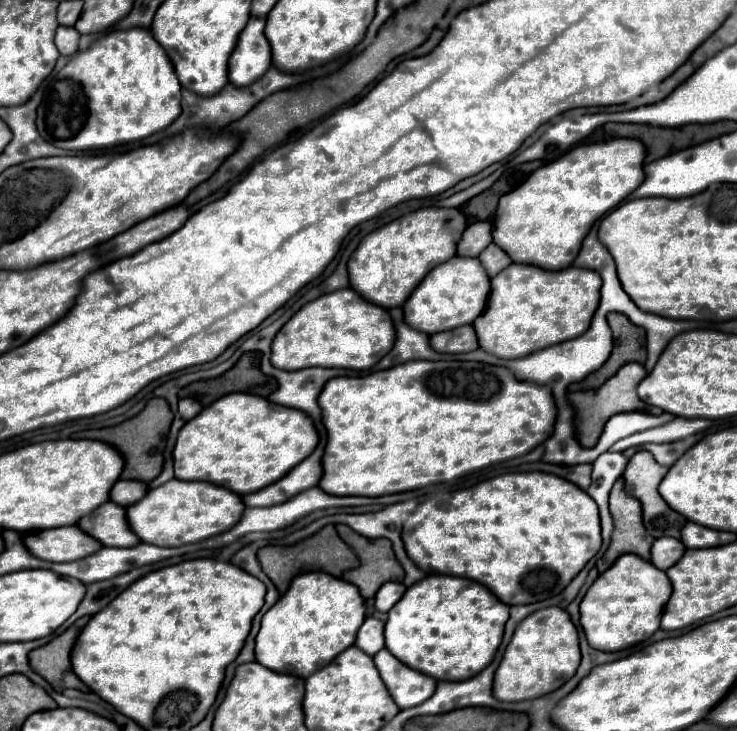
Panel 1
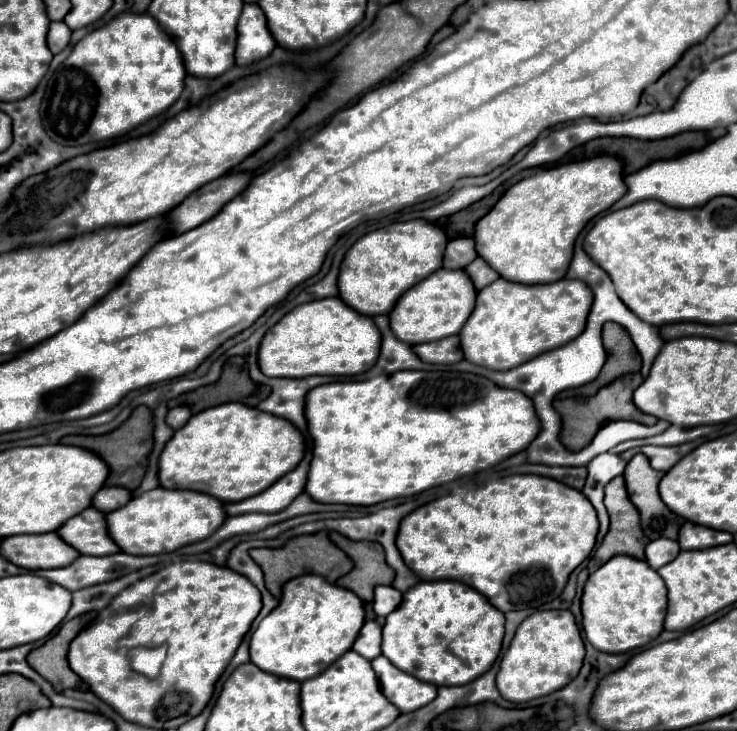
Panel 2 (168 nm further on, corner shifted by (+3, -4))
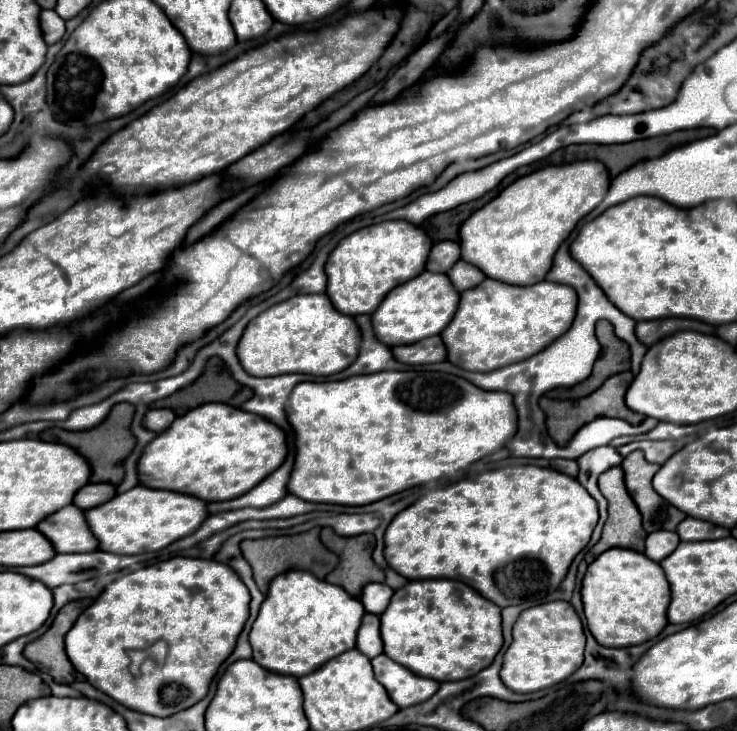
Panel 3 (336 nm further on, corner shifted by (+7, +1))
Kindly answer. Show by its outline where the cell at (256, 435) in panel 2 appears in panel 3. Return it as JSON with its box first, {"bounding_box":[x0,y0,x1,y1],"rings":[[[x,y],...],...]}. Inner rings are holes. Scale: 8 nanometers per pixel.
{"bounding_box":[138,404,286,502],"rings":[[[202,404],[160,432],[138,460],[142,486],[196,496],[204,502],[224,502],[246,494],[286,458],[286,436],[272,422],[236,410],[228,404]]]}

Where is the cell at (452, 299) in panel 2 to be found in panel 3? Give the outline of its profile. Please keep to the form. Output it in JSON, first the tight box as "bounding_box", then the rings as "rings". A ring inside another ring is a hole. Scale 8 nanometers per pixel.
{"bounding_box":[370,272,460,348],"rings":[[[422,272],[420,276],[396,286],[386,294],[384,302],[370,316],[374,336],[390,348],[400,344],[414,344],[422,338],[436,336],[452,320],[458,300],[460,300],[460,294],[456,294],[456,290],[448,286],[448,278],[444,278],[444,274]]]}

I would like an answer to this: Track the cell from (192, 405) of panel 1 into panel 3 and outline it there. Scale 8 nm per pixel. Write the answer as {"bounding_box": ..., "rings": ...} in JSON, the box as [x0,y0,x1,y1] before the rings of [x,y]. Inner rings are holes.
{"bounding_box":[142,408,174,434],"rings":[[[168,408],[148,410],[148,412],[146,412],[146,416],[144,416],[142,426],[144,426],[146,430],[152,430],[152,432],[160,434],[160,432],[164,432],[164,430],[172,424],[172,420],[174,420],[174,412],[172,412],[172,410],[168,410]]]}

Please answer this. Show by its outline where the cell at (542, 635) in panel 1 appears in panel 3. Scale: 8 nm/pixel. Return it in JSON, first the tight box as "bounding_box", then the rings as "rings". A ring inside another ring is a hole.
{"bounding_box":[502,602,586,692],"rings":[[[546,602],[524,610],[514,624],[514,640],[504,654],[502,682],[514,692],[536,692],[572,676],[584,662],[586,636],[582,620],[570,602]]]}

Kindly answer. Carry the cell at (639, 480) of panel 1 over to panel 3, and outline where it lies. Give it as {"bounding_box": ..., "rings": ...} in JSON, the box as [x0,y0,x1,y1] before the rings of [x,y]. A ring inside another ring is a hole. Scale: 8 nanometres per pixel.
{"bounding_box":[622,450,686,532],"rings":[[[640,450],[628,454],[622,460],[626,488],[644,518],[646,532],[676,530],[678,524],[686,518],[684,512],[660,498],[660,494],[656,494],[656,490],[652,488],[652,476],[658,472],[658,468],[660,466],[646,462]]]}

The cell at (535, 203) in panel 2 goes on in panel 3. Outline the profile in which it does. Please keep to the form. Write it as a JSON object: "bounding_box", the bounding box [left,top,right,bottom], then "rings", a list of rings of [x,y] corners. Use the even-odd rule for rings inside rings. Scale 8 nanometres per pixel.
{"bounding_box":[460,160,608,286],"rings":[[[596,160],[546,166],[522,176],[462,224],[460,258],[476,266],[484,276],[506,284],[530,286],[542,282],[558,246],[574,226],[602,202],[606,192],[608,172],[604,164]]]}

